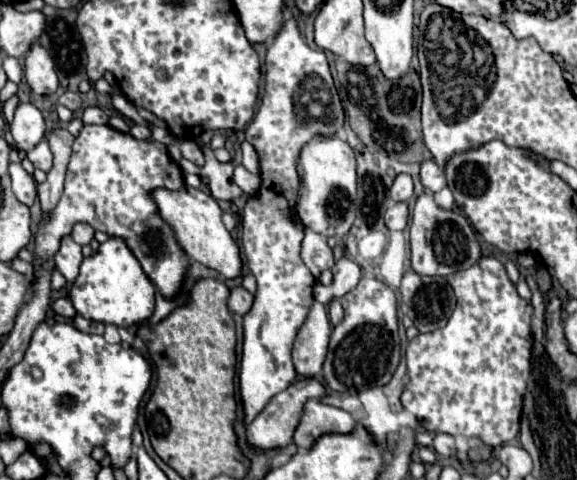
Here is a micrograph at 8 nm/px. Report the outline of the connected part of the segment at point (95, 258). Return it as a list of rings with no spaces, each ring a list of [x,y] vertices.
[[[111,236],[105,240],[97,252],[87,256],[81,264],[81,272],[71,286],[69,298],[77,310],[87,320],[115,324],[115,326],[131,326],[141,324],[151,318],[155,310],[155,286],[143,272],[139,260],[129,250],[123,238]]]

